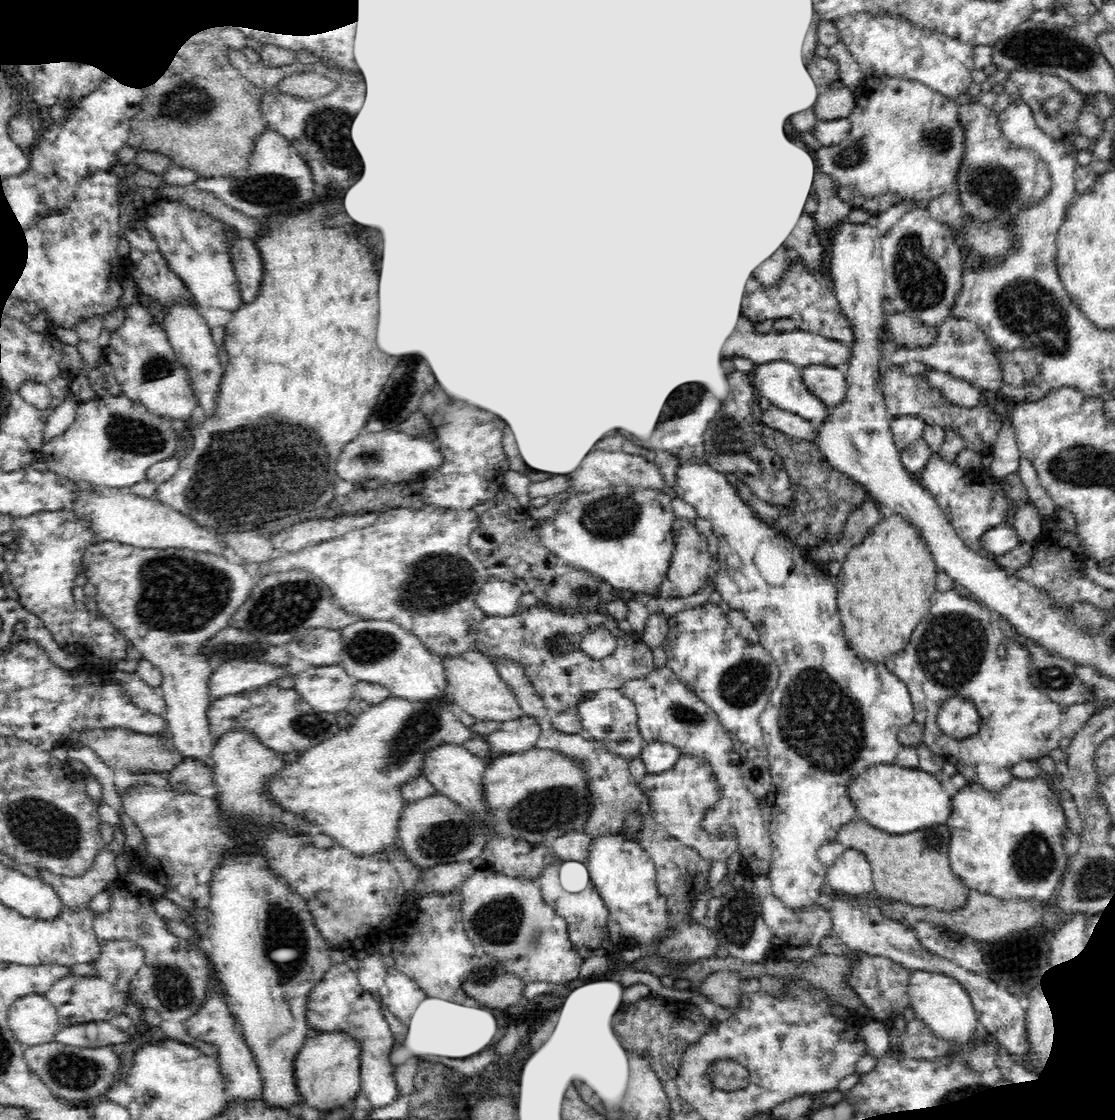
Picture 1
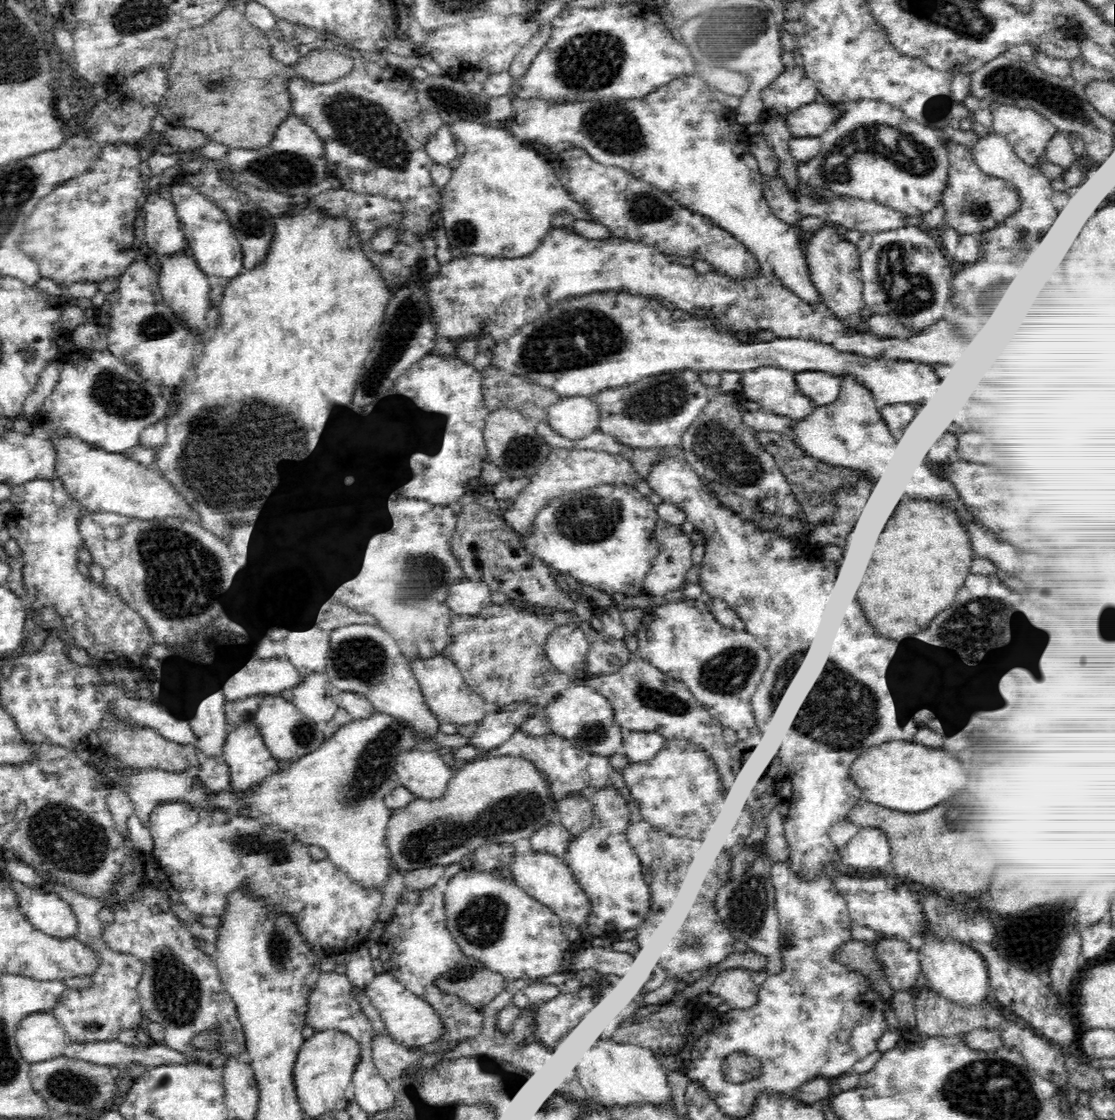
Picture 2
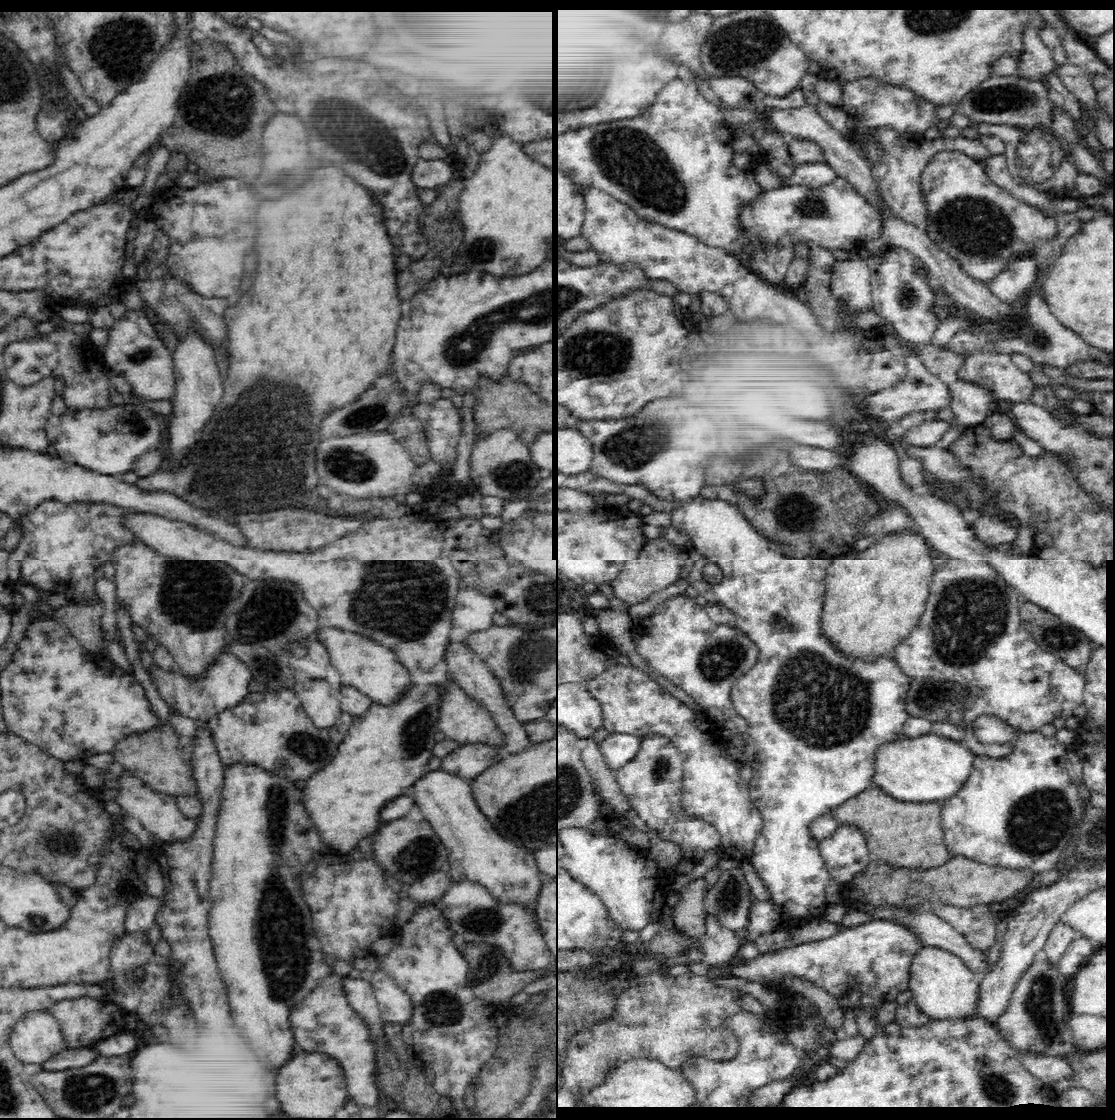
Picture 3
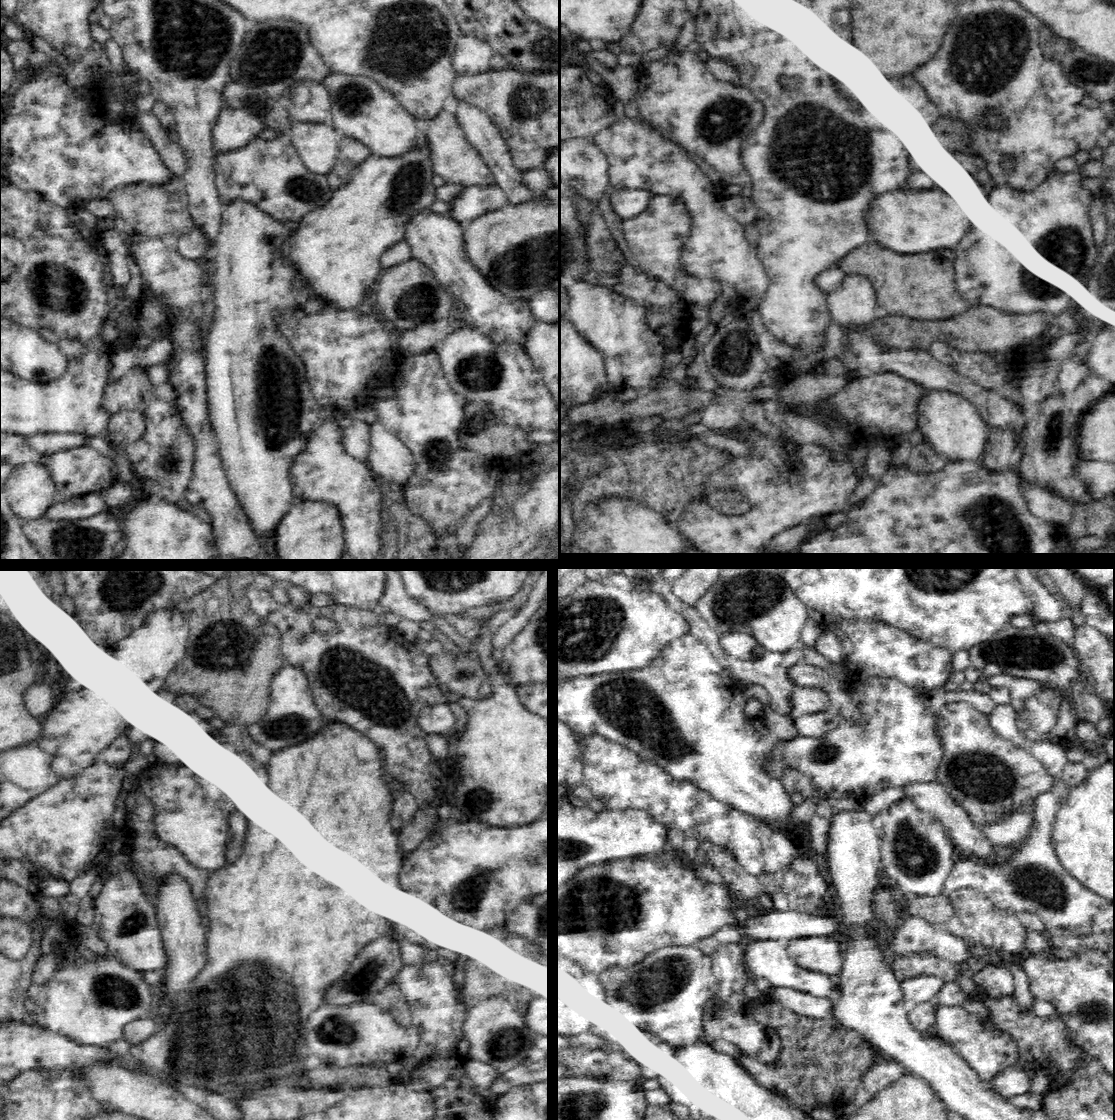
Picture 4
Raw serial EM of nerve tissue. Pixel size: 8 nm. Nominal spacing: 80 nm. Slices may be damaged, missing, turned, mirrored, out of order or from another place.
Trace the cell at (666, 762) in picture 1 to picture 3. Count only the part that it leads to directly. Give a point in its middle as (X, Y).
(617, 750)

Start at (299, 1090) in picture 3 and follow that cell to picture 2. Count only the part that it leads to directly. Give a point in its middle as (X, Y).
(323, 1072)

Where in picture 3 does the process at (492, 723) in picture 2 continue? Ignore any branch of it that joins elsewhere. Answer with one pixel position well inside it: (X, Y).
(466, 762)

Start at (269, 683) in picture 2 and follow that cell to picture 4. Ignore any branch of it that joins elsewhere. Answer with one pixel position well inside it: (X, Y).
(234, 129)

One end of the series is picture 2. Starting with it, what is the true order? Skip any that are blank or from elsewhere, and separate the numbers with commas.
2, 1, 4, 3

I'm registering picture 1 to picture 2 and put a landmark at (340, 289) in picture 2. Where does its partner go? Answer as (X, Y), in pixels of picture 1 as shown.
(350, 317)

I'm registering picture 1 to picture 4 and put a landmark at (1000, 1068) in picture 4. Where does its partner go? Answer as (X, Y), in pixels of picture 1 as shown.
(977, 525)

